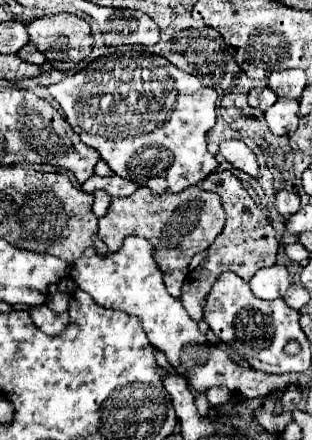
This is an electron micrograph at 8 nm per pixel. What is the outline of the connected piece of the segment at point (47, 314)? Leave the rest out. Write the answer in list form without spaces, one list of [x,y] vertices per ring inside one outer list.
[[[38,305],[38,307],[30,307],[30,315],[36,323],[36,327],[40,327],[44,333],[48,335],[58,335],[62,333],[68,325],[70,325],[70,319],[68,319],[68,311],[64,313],[54,313],[52,309],[48,309],[46,305]]]

